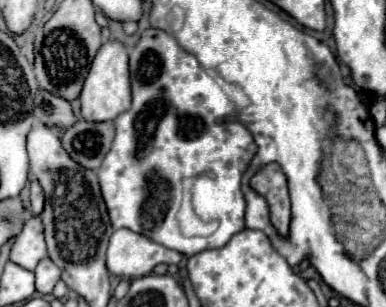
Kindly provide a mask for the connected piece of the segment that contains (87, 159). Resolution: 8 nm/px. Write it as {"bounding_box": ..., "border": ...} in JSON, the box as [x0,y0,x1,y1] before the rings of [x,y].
{"bounding_box":[62,121,114,169],"border":[[[76,121],[72,129],[66,129],[62,133],[62,147],[68,151],[68,155],[80,163],[86,169],[98,169],[102,165],[102,159],[110,151],[112,139],[114,139],[114,121]]]}

